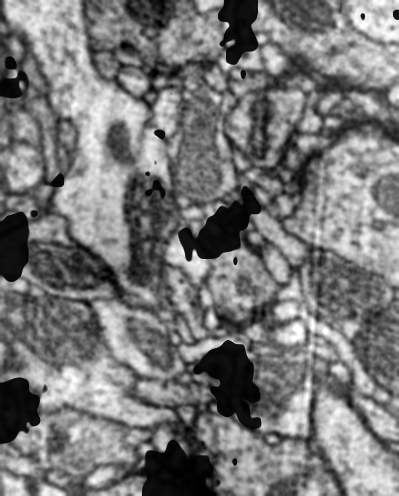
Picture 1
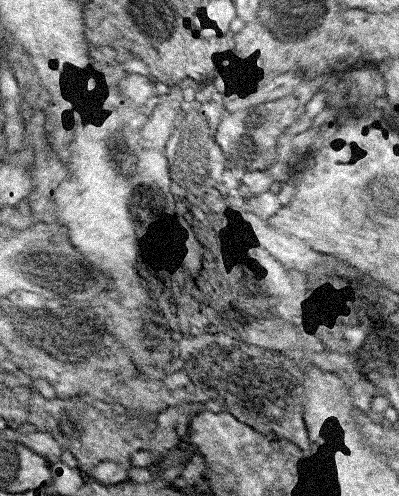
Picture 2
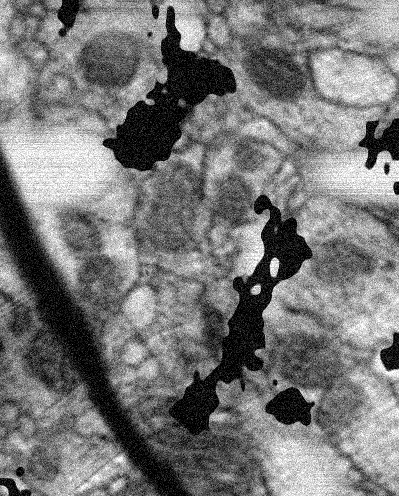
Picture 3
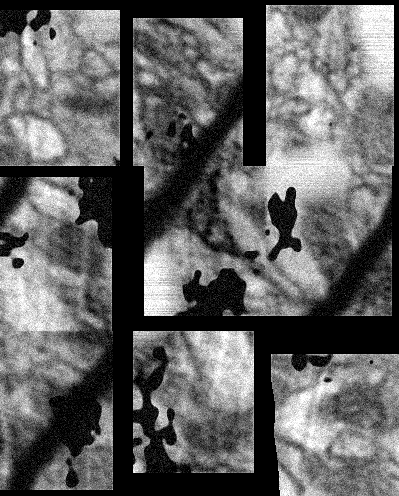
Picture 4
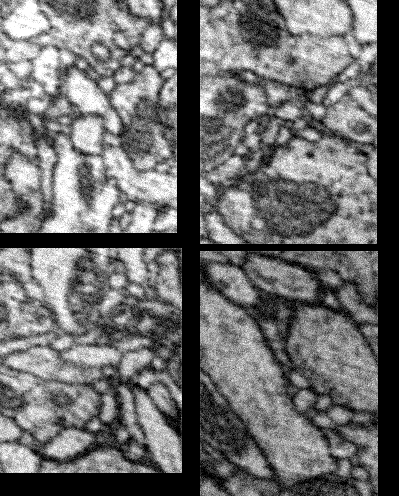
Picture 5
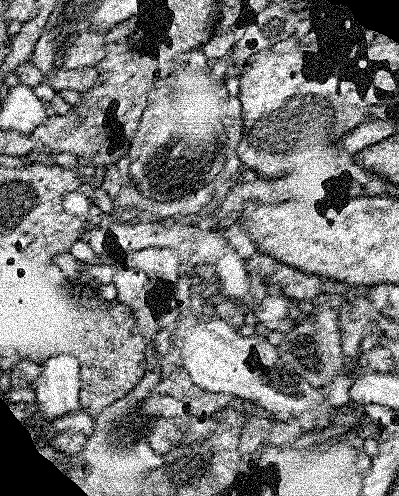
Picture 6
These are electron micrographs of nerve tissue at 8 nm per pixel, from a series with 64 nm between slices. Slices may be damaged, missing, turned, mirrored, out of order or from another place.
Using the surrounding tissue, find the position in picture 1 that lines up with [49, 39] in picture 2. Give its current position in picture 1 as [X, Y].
[54, 31]

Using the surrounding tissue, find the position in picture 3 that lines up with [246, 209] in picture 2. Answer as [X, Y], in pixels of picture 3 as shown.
[228, 267]

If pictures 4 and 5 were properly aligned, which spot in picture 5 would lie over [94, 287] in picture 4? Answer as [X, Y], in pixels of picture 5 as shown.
[294, 347]

